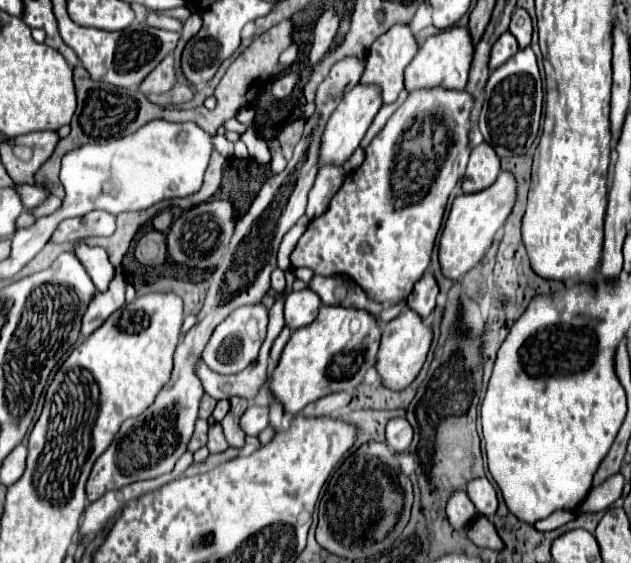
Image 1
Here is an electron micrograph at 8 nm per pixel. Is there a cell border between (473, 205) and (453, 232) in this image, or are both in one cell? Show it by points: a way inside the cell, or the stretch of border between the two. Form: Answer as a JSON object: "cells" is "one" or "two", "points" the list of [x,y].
{"cells":"one","points":[[466,219]]}

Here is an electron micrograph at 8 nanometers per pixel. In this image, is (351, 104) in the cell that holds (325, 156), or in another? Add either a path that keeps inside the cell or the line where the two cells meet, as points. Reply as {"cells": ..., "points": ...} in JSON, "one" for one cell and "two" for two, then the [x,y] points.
{"cells":"one","points":[[346,130]]}

